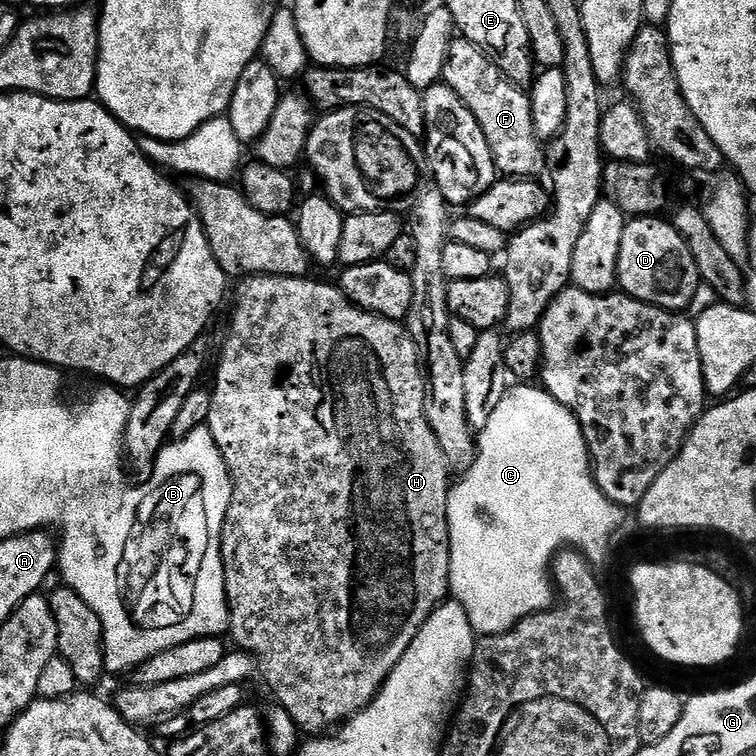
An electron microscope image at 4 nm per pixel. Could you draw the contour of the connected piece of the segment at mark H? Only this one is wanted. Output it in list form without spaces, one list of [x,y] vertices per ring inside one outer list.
[[[257,274],[241,283],[244,285],[236,296],[232,325],[224,340],[224,353],[216,368],[216,384],[211,385],[210,418],[206,427],[220,447],[232,476],[230,510],[220,528],[220,556],[224,559],[224,592],[228,595],[226,611],[228,624],[232,627],[232,640],[236,643],[233,645],[256,657],[259,675],[264,675],[269,690],[276,695],[275,703],[287,710],[297,729],[304,731],[305,728],[308,734],[324,734],[361,712],[380,693],[386,678],[394,666],[398,666],[410,642],[414,642],[418,630],[449,595],[450,469],[426,418],[426,372],[417,341],[408,335],[403,323],[375,316],[373,312],[363,312],[344,297],[335,283],[319,284],[312,279]]]

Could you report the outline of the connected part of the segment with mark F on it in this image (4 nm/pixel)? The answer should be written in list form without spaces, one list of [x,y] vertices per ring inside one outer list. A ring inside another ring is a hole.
[[[463,38],[453,39],[442,80],[470,106],[470,114],[478,118],[478,126],[482,126],[482,134],[486,134],[490,154],[494,154],[496,171],[501,177],[536,178],[544,172],[546,148],[534,130],[529,93],[521,85],[511,84],[478,45]]]

